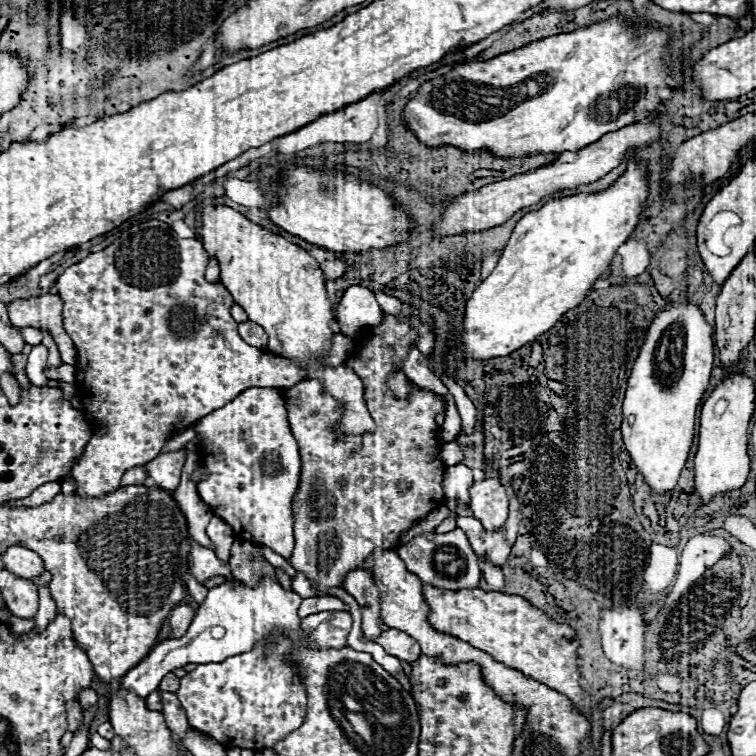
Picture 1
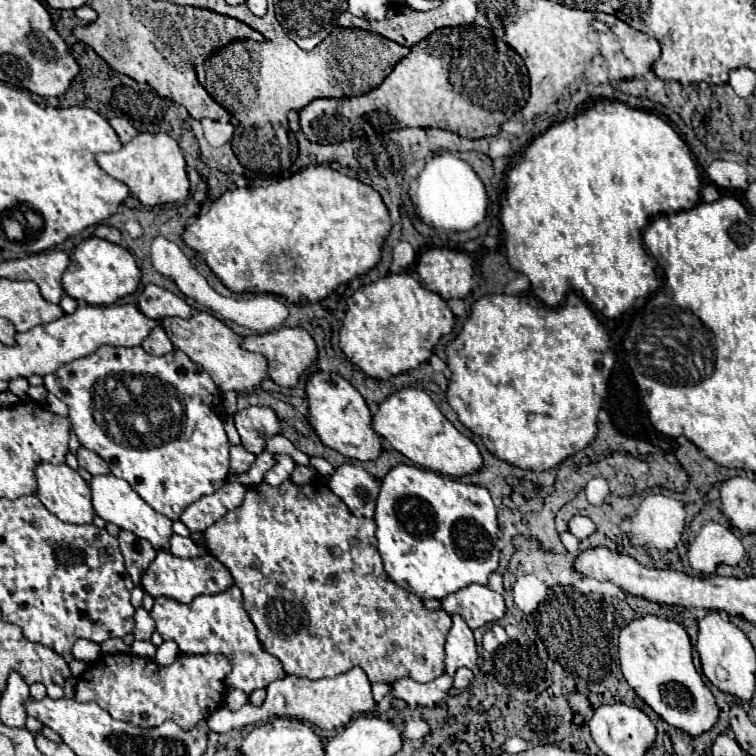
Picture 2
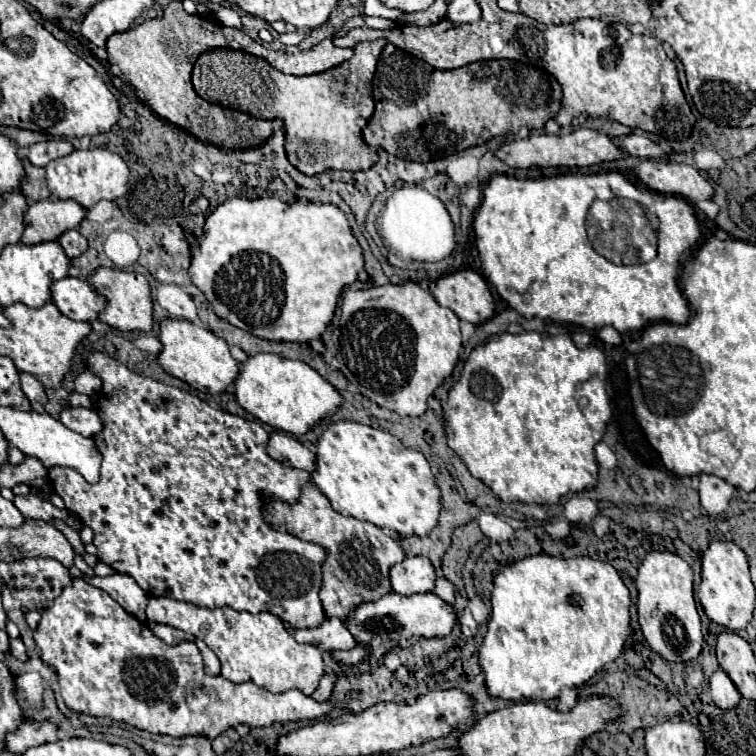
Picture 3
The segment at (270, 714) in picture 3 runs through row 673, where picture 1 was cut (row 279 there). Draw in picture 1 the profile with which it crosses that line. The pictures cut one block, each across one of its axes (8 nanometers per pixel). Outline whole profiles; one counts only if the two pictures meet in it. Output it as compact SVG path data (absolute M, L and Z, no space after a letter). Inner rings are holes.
M148 220L144 224L132 226L130 230L122 232L122 236L116 238L104 250L92 252L84 260L80 260L78 264L72 264L54 282L52 288L56 288L58 296L64 302L64 306L62 306L62 326L66 330L66 334L72 338L74 346L76 346L76 352L78 352L76 388L78 388L78 394L82 396L82 402L84 402L84 416L88 418L88 422L92 426L106 426L108 428L108 432L104 436L94 434L90 438L90 442L86 444L86 450L84 450L80 462L76 466L72 466L72 478L76 480L78 496L94 496L94 498L98 498L98 496L106 496L106 492L114 492L114 488L120 488L120 478L122 478L122 474L128 468L144 466L150 460L154 460L160 454L160 448L166 444L166 440L172 434L180 432L180 430L186 430L194 422L198 422L202 416L206 416L206 414L210 414L210 412L214 412L218 408L224 408L240 392L244 392L248 388L290 388L290 386L298 384L300 380L304 380L306 370L300 368L294 360L276 356L270 350L258 350L254 346L248 346L238 336L238 332L236 332L238 324L234 322L234 318L230 318L230 308L234 304L234 298L220 282L218 284L210 284L210 282L204 280L206 266L208 266L208 254L204 252L202 244L198 240L194 240L194 238L178 238L178 234L166 222Z

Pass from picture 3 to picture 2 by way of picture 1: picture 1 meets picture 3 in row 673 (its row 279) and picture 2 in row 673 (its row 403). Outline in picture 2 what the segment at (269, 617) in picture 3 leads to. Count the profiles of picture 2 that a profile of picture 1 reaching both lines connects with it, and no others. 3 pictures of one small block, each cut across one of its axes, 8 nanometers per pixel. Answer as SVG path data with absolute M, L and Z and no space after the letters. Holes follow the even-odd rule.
M360 666L350 668L348 672L342 672L334 678L320 678L320 680L308 680L300 676L284 676L280 680L274 680L268 688L268 696L260 708L254 708L252 704L242 706L238 712L232 712L228 708L218 708L214 716L210 716L208 726L212 732L230 732L230 730L242 730L248 724L258 722L270 722L280 716L298 718L302 722L308 722L322 730L334 730L340 726L346 726L352 716L368 714L374 710L376 702L370 692L370 680L362 672Z

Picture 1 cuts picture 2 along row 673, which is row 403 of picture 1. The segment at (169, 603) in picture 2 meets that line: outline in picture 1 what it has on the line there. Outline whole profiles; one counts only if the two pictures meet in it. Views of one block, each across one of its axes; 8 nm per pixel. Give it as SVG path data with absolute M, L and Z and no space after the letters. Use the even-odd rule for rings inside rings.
M248 388L224 408L214 410L210 412L210 416L198 420L198 424L192 424L192 430L200 438L208 440L202 442L202 452L204 452L202 464L208 476L206 480L198 482L200 498L208 506L212 506L216 516L222 516L234 528L236 536L252 544L268 546L276 554L288 558L294 548L294 536L292 536L294 522L290 506L300 480L300 454L298 454L298 444L290 434L284 404L286 404L284 394L278 388Z

